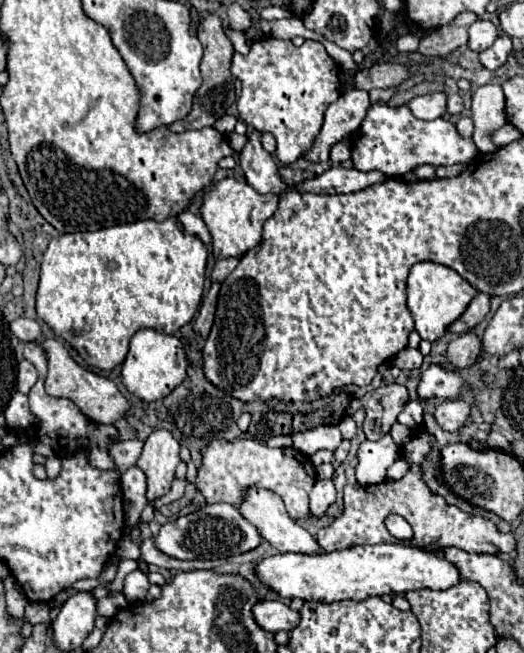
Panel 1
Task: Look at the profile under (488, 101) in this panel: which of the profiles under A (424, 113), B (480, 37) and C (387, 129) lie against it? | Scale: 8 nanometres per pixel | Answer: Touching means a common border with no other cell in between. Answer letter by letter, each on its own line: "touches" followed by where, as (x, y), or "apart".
A: apart
B: apart
C: touches (475, 145)

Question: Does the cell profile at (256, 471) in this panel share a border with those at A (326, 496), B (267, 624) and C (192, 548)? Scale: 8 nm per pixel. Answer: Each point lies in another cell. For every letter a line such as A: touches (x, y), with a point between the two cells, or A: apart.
A: touches (308, 498)
B: apart
C: touches (222, 502)

